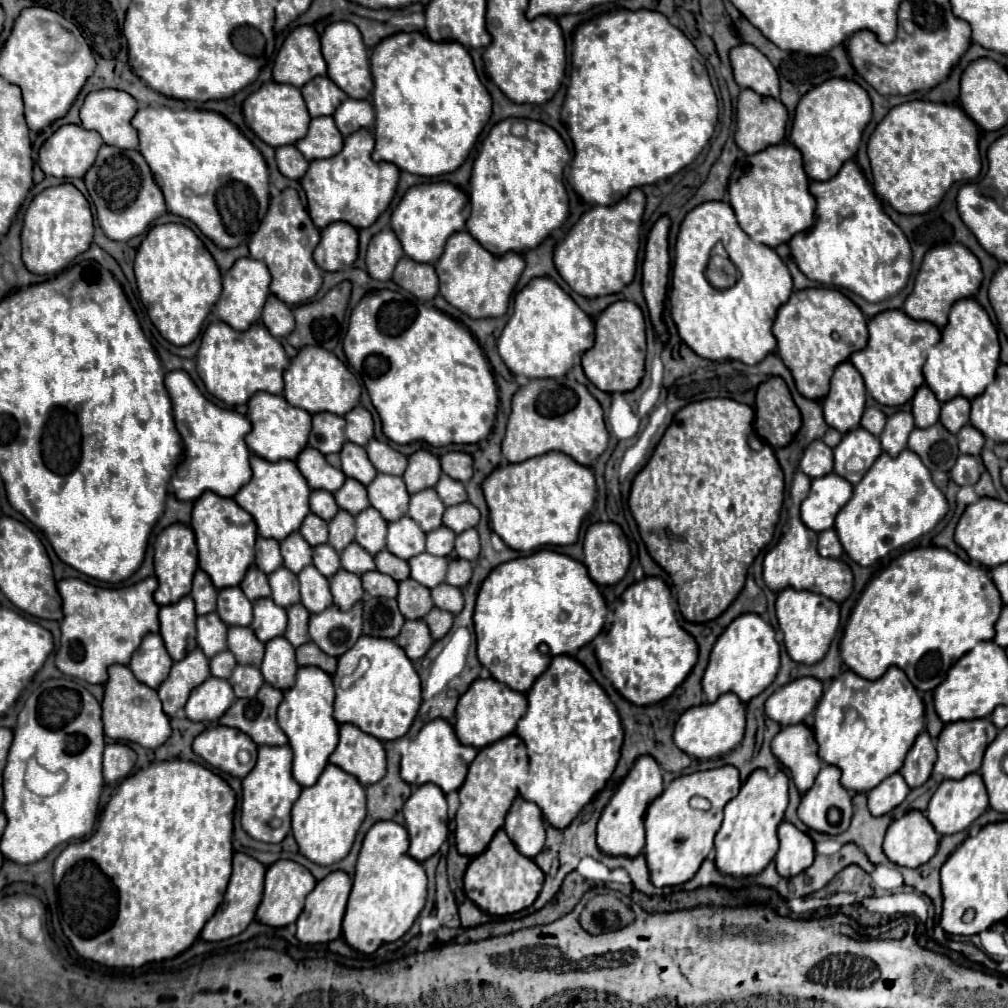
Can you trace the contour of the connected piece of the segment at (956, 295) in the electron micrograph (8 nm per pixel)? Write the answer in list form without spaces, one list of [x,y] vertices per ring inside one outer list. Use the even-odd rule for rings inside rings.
[[[961,243],[935,247],[931,251],[927,251],[927,255],[925,255],[921,269],[915,277],[915,289],[907,297],[903,311],[915,321],[929,321],[937,327],[945,327],[951,305],[959,299],[975,297],[981,287],[981,281],[983,281],[981,263],[967,247],[963,247]]]

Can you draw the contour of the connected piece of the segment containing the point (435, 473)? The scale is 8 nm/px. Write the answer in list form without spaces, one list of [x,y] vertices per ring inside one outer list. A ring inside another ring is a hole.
[[[421,449],[409,457],[409,465],[403,475],[403,481],[407,485],[407,491],[413,495],[423,489],[435,487],[435,483],[439,481],[439,475],[441,475],[439,459],[429,451]]]

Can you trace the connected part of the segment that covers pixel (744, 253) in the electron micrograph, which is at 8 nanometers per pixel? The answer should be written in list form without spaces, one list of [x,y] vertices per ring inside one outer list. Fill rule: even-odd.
[[[709,201],[691,209],[677,235],[675,263],[673,263],[673,291],[671,317],[677,325],[679,337],[703,359],[709,361],[743,361],[757,365],[775,351],[777,341],[771,333],[777,309],[787,303],[793,291],[793,279],[779,255],[767,245],[755,245],[737,225],[733,209],[723,201]],[[721,239],[729,259],[741,267],[737,285],[729,289],[715,289],[707,277],[705,267],[711,247]]]

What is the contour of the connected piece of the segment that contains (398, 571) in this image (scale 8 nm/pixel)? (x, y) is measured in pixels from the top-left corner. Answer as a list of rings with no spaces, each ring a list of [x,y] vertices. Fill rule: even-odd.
[[[381,551],[379,555],[375,555],[375,565],[377,565],[377,571],[393,577],[395,581],[403,581],[403,579],[409,577],[409,565],[407,565],[407,561],[395,557],[389,551]]]

